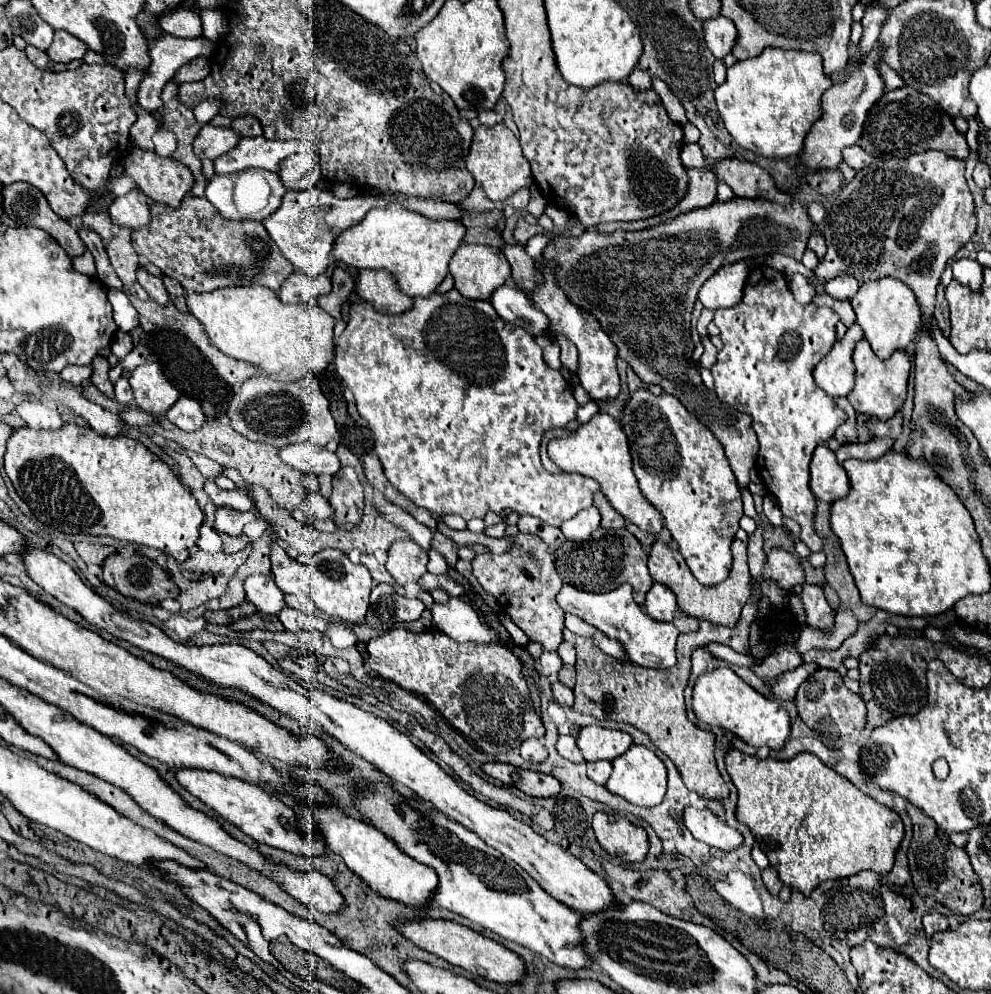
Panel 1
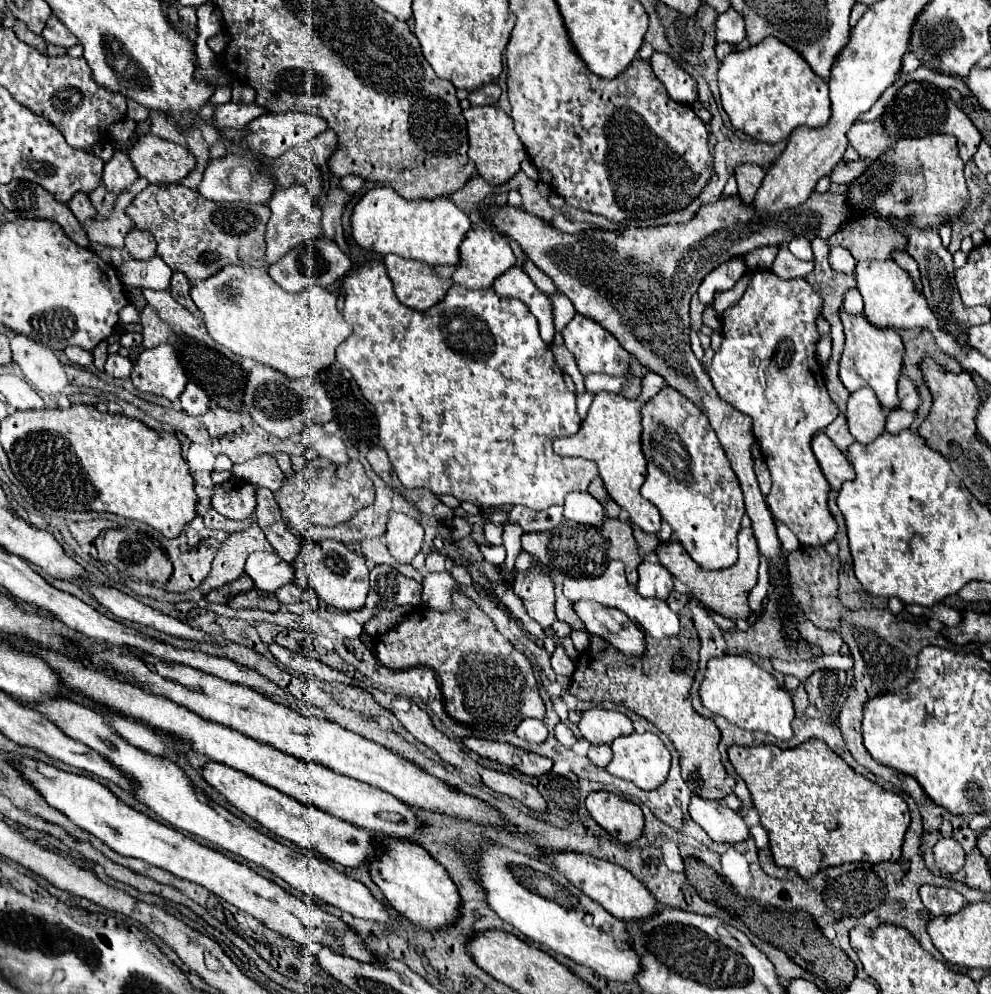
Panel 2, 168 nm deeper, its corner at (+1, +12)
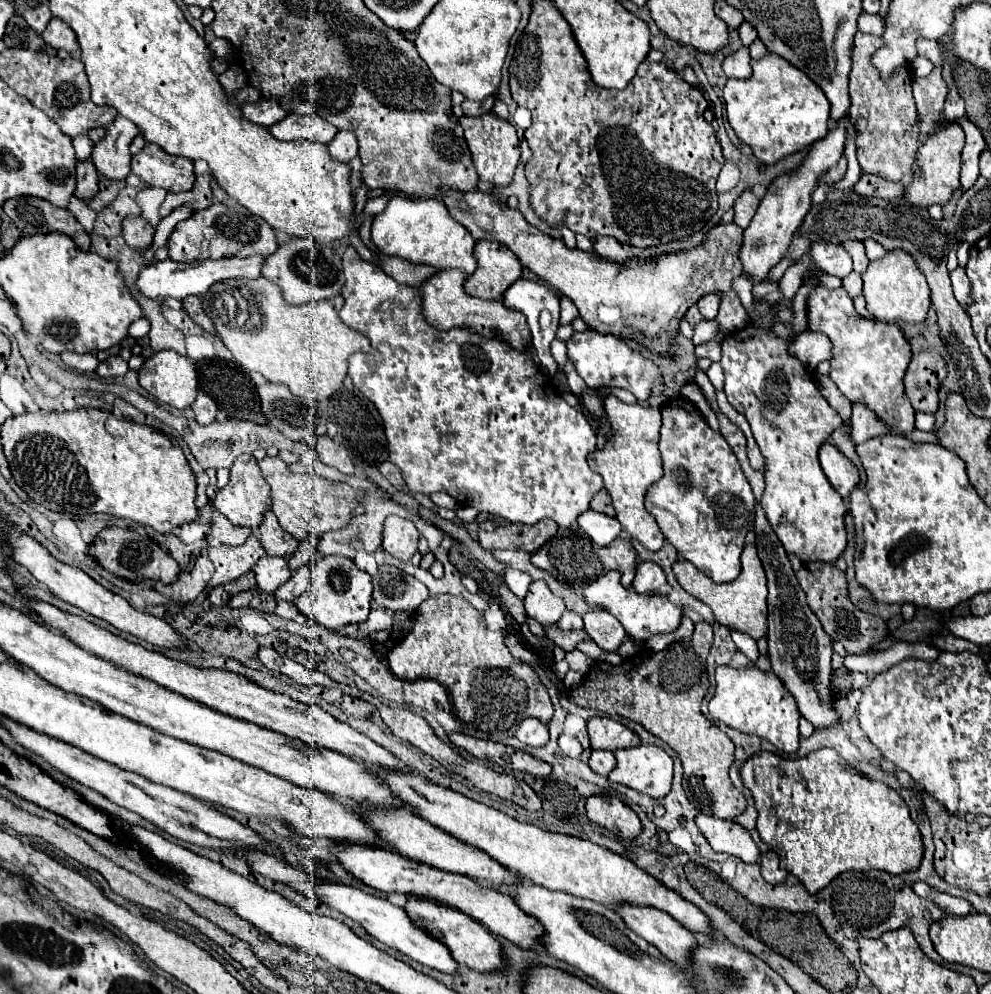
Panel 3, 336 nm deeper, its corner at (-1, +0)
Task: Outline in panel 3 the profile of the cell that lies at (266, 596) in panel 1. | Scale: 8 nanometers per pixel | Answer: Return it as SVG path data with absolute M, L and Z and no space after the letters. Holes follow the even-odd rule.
M262 556L256 564L254 564L254 574L256 574L256 582L258 588L262 592L274 594L278 590L278 586L286 584L290 580L290 570L286 564L286 558L274 558L274 556Z

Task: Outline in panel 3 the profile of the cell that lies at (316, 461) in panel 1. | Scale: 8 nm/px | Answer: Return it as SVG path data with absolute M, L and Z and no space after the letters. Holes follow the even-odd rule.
M318 436L314 442L314 448L324 464L338 468L342 474L348 474L348 476L354 474L354 464L342 444L330 440L328 436Z

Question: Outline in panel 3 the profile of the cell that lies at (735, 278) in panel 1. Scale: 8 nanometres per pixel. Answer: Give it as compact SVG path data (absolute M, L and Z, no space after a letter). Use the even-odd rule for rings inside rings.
M710 292L710 294L702 296L702 300L698 300L698 308L706 320L714 320L720 310L720 302L722 302L722 294Z

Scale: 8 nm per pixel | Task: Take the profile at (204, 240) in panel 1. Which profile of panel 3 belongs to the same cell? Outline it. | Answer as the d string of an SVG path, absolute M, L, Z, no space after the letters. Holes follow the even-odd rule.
M214 202L206 210L198 210L188 220L180 222L168 238L168 258L176 262L202 262L220 260L228 256L248 258L254 254L270 256L276 250L276 234L266 220L254 216L248 208L240 204L220 204Z

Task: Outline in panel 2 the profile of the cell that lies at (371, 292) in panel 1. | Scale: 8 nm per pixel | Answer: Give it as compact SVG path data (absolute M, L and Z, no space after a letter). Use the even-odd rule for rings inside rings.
M386 254L384 264L394 282L394 294L412 310L422 312L436 306L454 284L452 280L436 276L434 268L428 268L428 264L420 264L418 260L404 260L396 254Z

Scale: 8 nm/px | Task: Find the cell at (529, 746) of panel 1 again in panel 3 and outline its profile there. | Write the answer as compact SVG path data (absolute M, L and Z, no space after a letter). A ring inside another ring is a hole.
M524 720L516 732L516 738L528 746L544 746L548 742L548 728L540 720Z

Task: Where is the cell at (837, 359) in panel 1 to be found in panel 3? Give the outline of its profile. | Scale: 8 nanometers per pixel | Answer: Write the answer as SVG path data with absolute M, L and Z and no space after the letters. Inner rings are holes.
M850 272L846 280L842 280L842 288L854 296L854 294L862 294L862 278L858 272Z

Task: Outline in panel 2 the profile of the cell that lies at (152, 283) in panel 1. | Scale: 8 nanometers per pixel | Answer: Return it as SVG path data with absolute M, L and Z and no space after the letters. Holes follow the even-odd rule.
M132 228L126 236L126 250L136 260L148 260L156 254L156 240L152 240L150 232L140 232L138 228Z

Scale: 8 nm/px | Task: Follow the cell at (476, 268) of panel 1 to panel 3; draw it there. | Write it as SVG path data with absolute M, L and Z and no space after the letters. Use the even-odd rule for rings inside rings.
M492 240L476 242L474 256L478 268L464 282L466 294L482 300L502 300L506 288L522 274L520 260L510 248Z

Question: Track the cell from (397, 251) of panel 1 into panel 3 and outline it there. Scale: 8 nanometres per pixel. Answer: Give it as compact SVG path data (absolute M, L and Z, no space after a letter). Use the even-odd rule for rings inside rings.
M392 196L384 212L374 216L370 236L382 256L396 256L408 260L410 264L426 264L436 270L458 268L466 274L472 274L476 270L472 252L476 240L448 214L444 202L438 198L410 200L404 196Z

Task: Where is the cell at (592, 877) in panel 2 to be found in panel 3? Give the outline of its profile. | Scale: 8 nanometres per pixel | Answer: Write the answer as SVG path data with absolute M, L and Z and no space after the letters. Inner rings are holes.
M630 902L616 906L618 916L622 916L624 924L632 932L636 932L648 944L656 946L668 960L680 964L682 968L688 964L690 948L696 944L696 938L688 928L668 916L668 912L652 906L638 906Z

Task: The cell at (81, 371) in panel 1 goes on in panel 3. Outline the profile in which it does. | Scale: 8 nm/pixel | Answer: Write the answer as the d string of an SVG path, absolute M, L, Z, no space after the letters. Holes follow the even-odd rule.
M62 352L62 362L82 374L94 374L98 368L98 358L94 354L74 354L74 352Z

